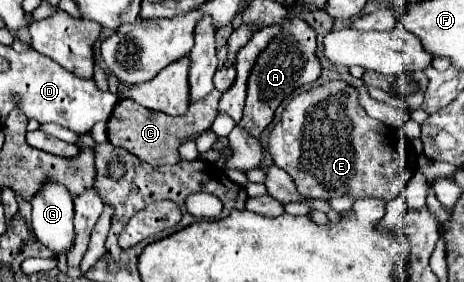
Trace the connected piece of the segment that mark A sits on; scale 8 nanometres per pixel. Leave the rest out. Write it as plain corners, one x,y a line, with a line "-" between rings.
294,19
290,25
286,25
282,35
276,37
272,45
268,45
268,49
264,49
264,53
258,57
248,77
248,97
246,97
244,117
240,119
238,125
246,129
254,139
260,139
260,135
272,123
280,103
294,89
316,81
320,71
322,71
320,61
316,61
316,33
304,21

